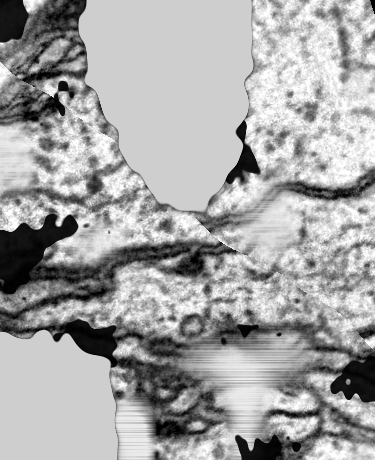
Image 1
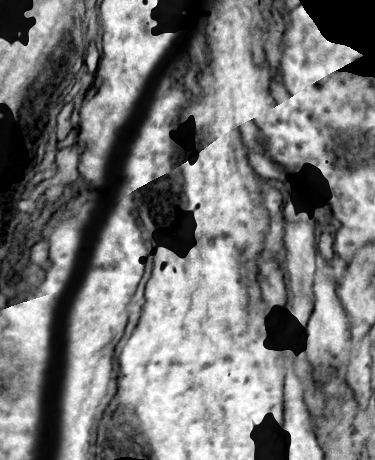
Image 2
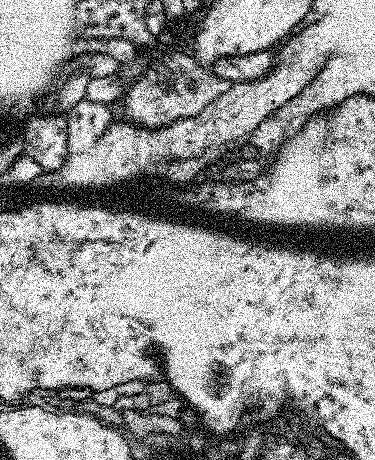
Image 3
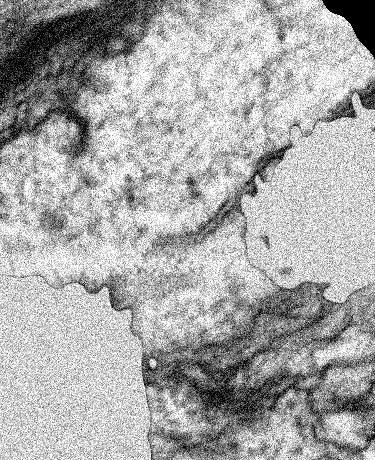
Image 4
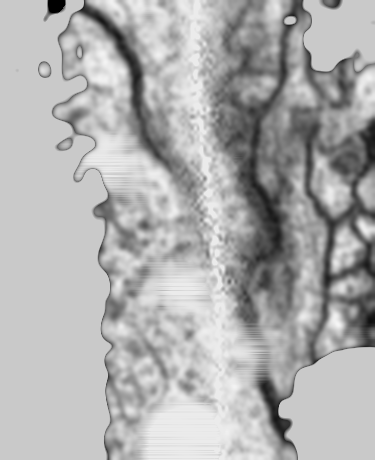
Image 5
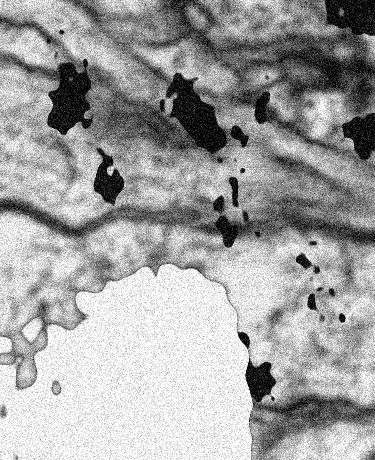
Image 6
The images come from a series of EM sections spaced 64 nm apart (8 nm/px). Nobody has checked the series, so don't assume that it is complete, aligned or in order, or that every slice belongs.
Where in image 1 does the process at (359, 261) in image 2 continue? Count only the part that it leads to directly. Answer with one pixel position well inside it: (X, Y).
(289, 428)

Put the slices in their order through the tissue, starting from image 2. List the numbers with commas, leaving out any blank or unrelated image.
2, 4, 1, 6, 3, 5

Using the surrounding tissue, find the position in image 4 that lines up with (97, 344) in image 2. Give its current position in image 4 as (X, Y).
(260, 145)

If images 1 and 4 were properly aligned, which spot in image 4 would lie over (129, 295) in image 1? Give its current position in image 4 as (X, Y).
(152, 306)

